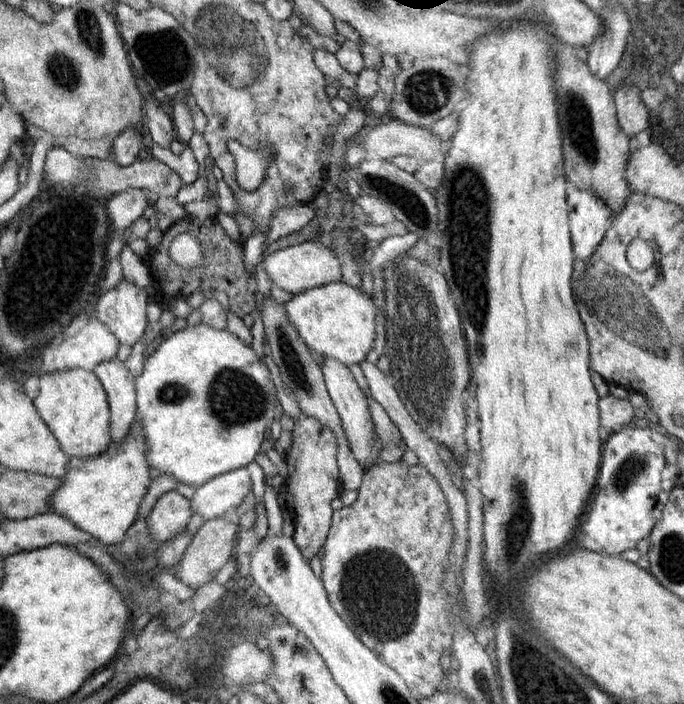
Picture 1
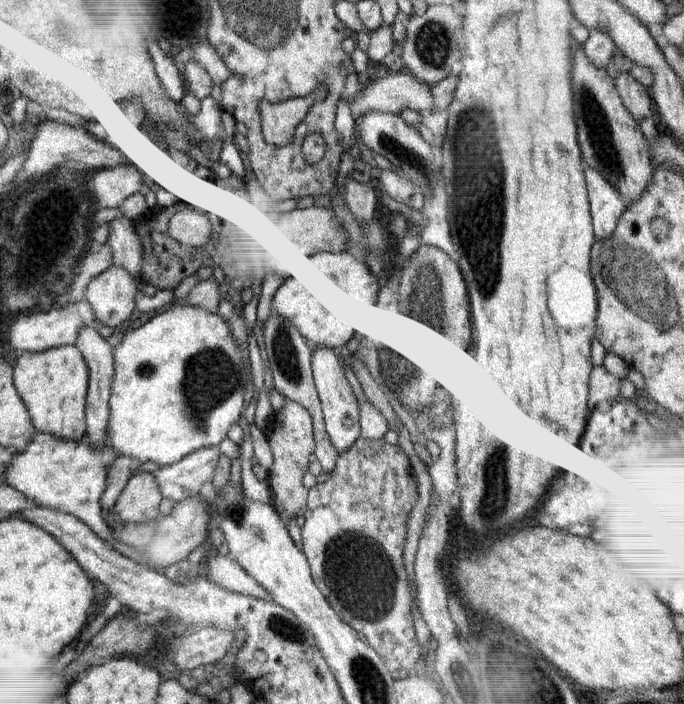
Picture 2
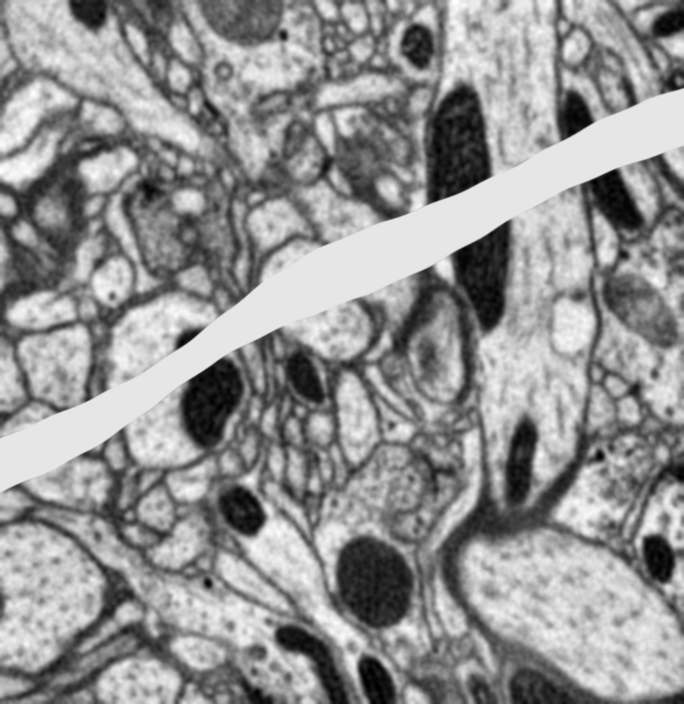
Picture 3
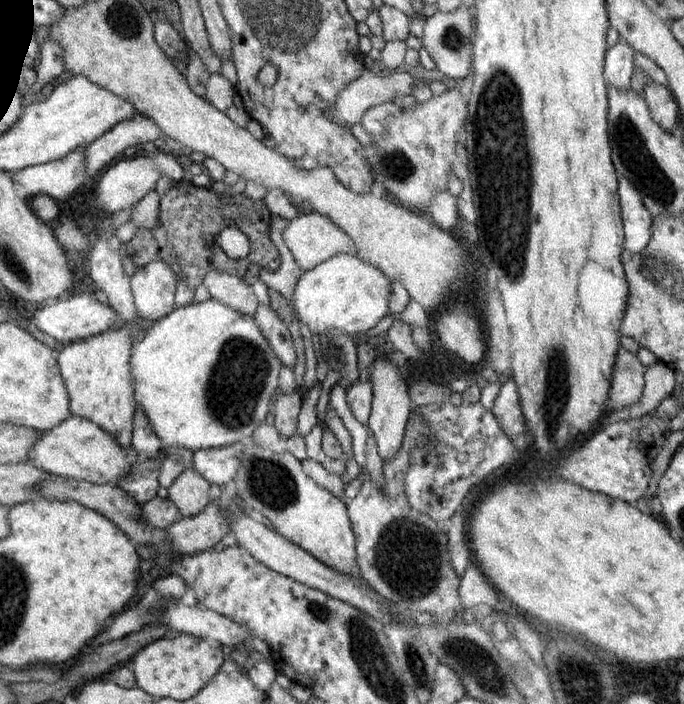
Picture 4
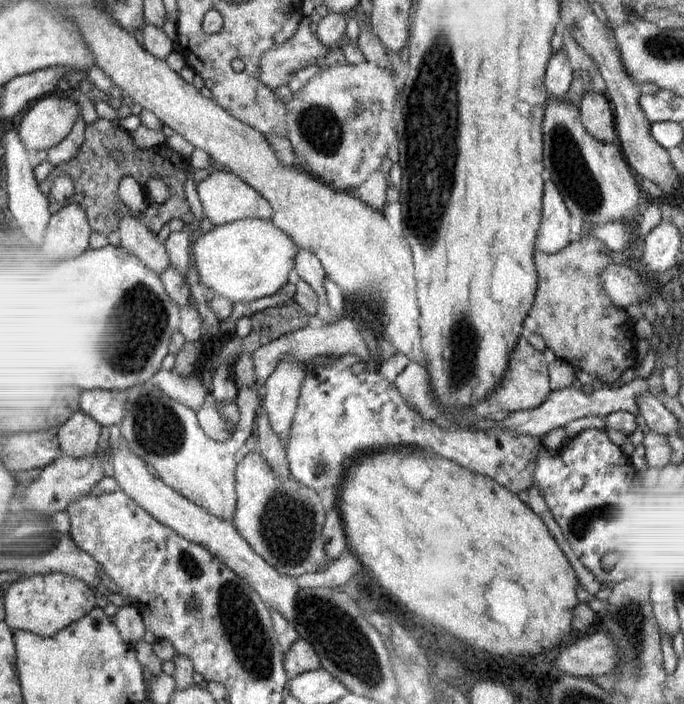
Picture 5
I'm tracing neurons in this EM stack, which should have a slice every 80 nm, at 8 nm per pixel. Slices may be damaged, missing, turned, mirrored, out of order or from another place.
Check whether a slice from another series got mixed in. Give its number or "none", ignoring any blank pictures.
none

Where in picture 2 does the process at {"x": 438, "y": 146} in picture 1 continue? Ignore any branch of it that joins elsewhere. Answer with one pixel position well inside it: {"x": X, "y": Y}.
{"x": 389, "y": 96}

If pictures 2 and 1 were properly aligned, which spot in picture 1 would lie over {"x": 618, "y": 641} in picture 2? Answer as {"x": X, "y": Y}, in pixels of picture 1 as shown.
{"x": 650, "y": 654}

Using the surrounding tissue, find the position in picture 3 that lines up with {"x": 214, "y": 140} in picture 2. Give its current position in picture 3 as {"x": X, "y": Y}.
{"x": 197, "y": 134}

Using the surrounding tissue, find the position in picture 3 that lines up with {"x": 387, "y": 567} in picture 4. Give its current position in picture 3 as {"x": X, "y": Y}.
{"x": 351, "y": 592}

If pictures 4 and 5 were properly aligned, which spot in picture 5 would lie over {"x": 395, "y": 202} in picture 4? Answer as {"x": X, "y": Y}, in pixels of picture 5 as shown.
{"x": 319, "y": 169}

